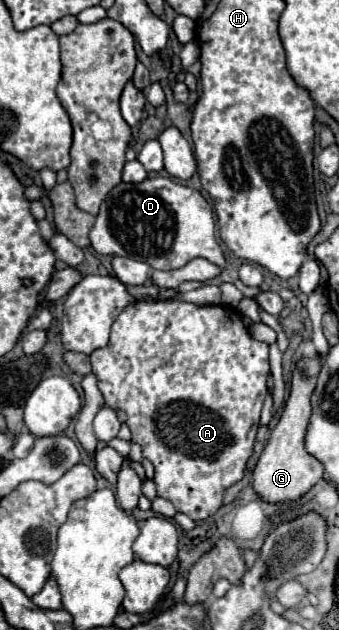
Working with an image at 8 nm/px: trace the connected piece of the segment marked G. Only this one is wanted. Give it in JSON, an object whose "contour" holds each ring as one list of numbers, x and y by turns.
{"contour":[[321,355,313,359,301,359,297,363,297,369,293,371,293,381,291,381,291,393,289,393,289,399,285,401,285,409,279,417,279,423,271,431,271,437,259,457,257,467,253,469,253,483,251,483,253,491,267,503,297,501,323,477,323,465,305,451,305,443,303,443,307,421,311,415,309,399,315,389,321,365,323,365]]}

